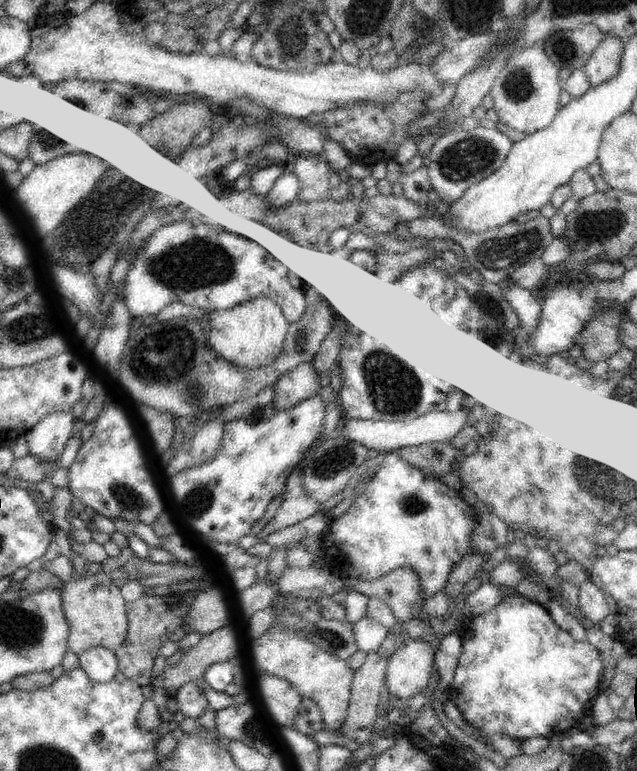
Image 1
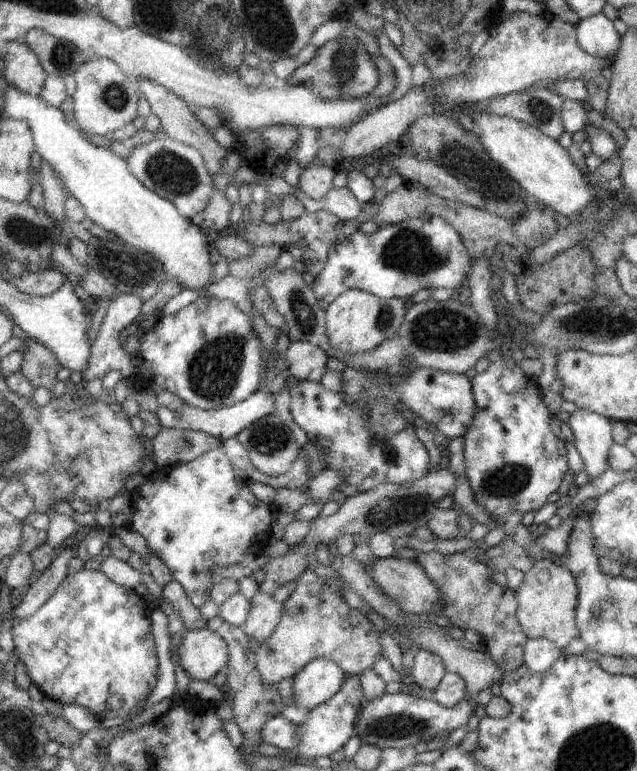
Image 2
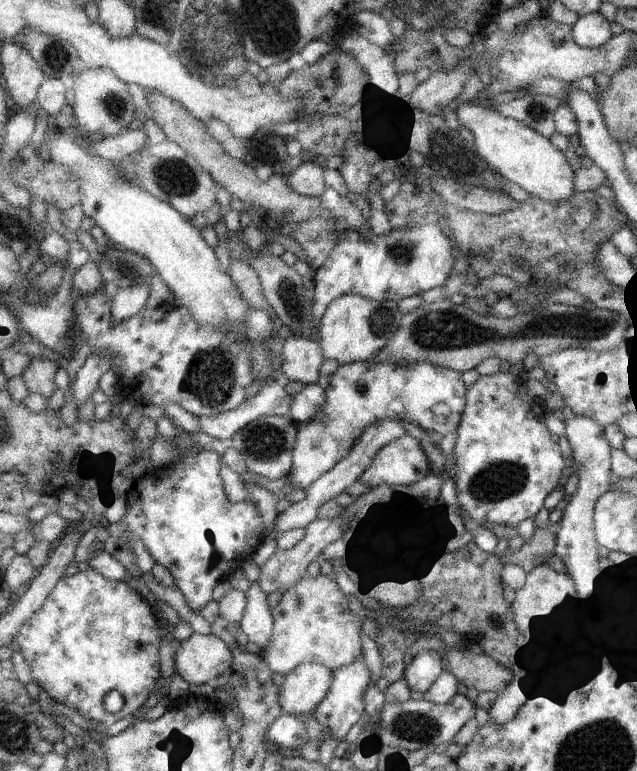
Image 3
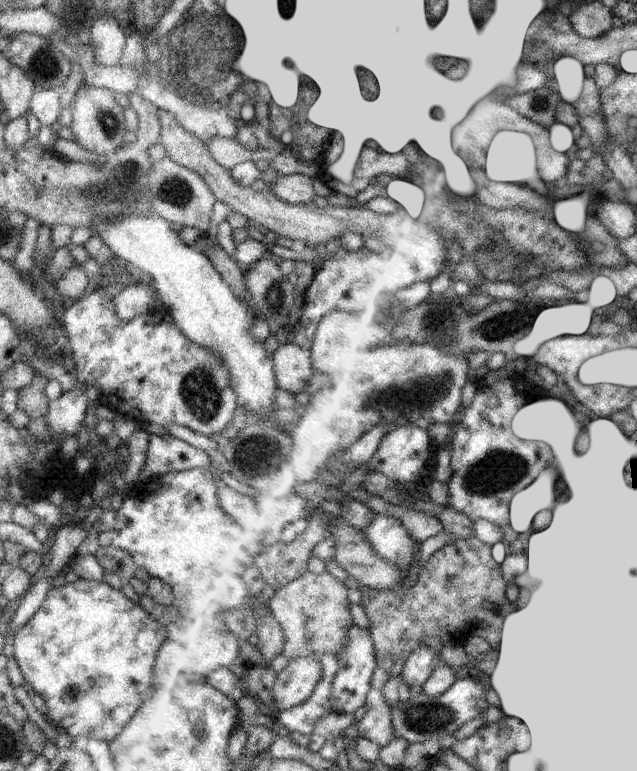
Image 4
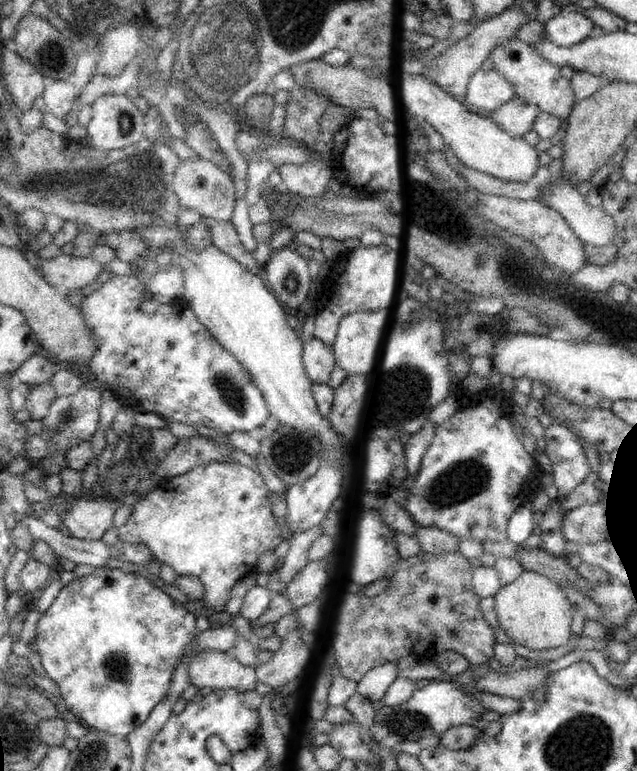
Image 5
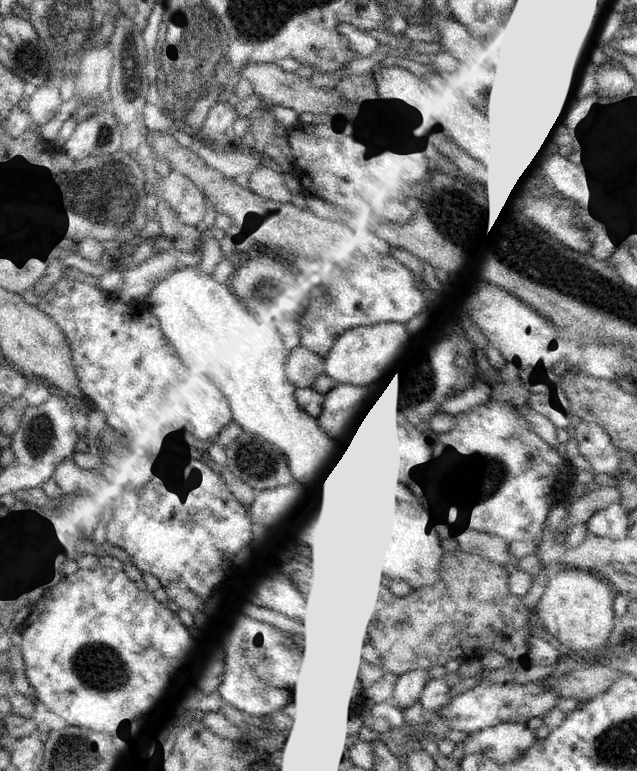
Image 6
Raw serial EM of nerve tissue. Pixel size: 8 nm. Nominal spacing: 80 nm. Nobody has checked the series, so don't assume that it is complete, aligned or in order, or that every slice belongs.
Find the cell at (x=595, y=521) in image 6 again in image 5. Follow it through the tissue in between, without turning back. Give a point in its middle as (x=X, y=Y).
(x=587, y=524)

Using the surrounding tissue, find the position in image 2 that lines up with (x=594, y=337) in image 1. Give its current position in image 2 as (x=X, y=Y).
(x=46, y=357)

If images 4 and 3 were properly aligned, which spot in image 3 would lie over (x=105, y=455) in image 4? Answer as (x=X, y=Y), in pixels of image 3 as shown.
(x=110, y=445)

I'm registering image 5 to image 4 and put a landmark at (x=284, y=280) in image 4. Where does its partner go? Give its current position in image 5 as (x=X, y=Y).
(x=307, y=272)

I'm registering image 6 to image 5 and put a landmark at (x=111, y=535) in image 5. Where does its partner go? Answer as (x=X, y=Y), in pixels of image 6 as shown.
(x=103, y=533)

